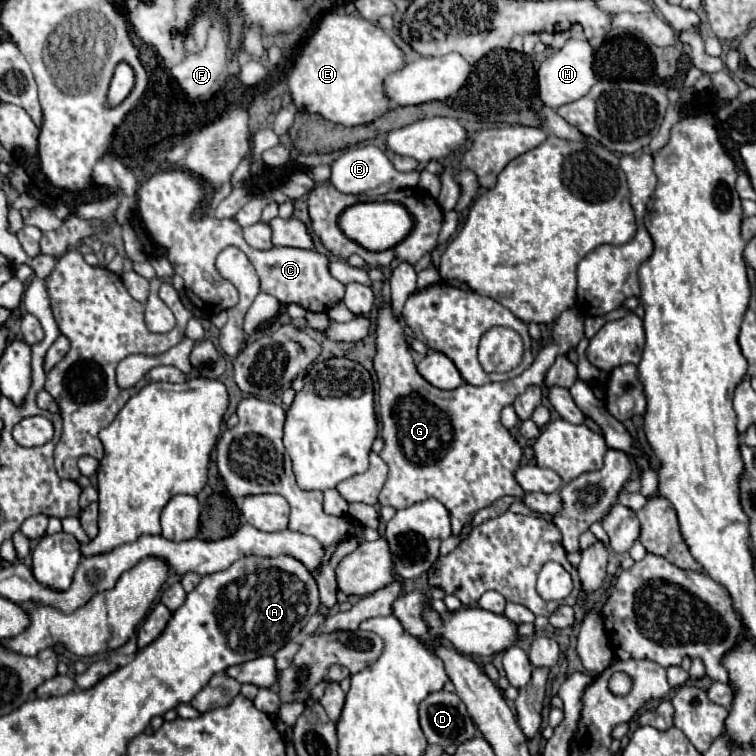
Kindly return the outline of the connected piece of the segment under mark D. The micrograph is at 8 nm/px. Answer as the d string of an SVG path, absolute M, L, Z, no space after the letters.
M432 692L426 700L420 704L420 726L428 740L428 744L440 744L442 748L448 748L450 744L462 744L474 738L476 728L474 722L464 706L464 702L454 692Z

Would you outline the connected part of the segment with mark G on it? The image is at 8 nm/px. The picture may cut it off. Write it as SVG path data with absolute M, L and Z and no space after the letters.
M388 304L380 306L376 334L378 352L374 368L378 376L384 440L380 458L390 468L378 504L400 510L426 498L436 498L452 514L452 534L460 536L472 512L490 506L502 496L524 496L524 490L514 478L520 466L522 446L502 426L500 410L512 404L530 384L544 384L544 376L556 356L576 348L584 338L584 320L574 310L562 312L552 328L554 344L544 346L536 362L518 378L484 386L462 384L456 390L434 388L418 374L410 348L404 342L404 326L394 320Z

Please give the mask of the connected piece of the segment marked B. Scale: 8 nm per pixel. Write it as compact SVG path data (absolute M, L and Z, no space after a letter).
M354 146L354 148L348 148L344 150L344 154L332 162L332 176L330 176L330 182L334 184L336 190L340 192L346 192L346 194L366 194L370 190L376 190L378 195L385 195L391 190L414 188L418 184L418 176L420 172L414 170L414 172L398 172L392 166L392 162L388 160L388 156L376 148L376 146Z

